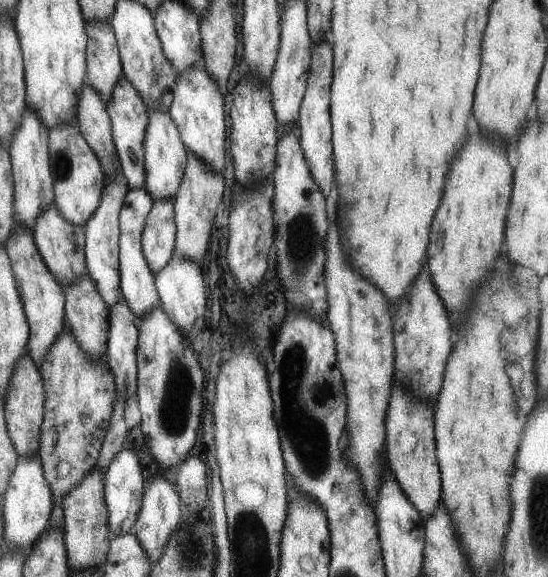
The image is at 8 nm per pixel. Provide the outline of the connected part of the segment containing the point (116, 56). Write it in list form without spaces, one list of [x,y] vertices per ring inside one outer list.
[[[90,22],[85,28],[88,38],[86,83],[108,102],[123,75],[118,41],[109,22]]]

